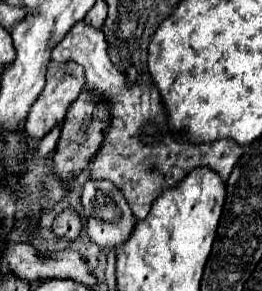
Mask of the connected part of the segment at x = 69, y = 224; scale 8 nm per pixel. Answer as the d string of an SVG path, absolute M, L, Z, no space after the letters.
M67 209L63 211L61 215L55 217L55 223L53 223L53 233L61 239L69 239L69 241L75 241L79 237L83 229L83 221L79 217L79 213Z

